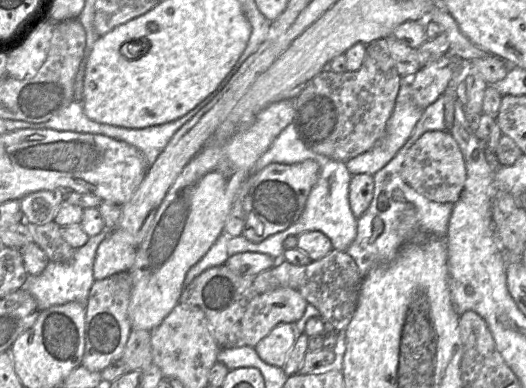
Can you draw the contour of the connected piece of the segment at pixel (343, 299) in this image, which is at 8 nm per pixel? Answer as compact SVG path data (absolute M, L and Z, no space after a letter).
M332 249L325 257L310 261L307 265L296 266L285 260L279 260L275 266L255 276L241 276L231 271L225 264L211 267L197 276L181 294L179 303L199 307L205 314L209 331L221 348L244 346L240 343L241 319L246 306L256 296L277 288L296 290L316 308L324 322L336 332L344 332L350 324L359 300L362 276L353 258L346 251Z

